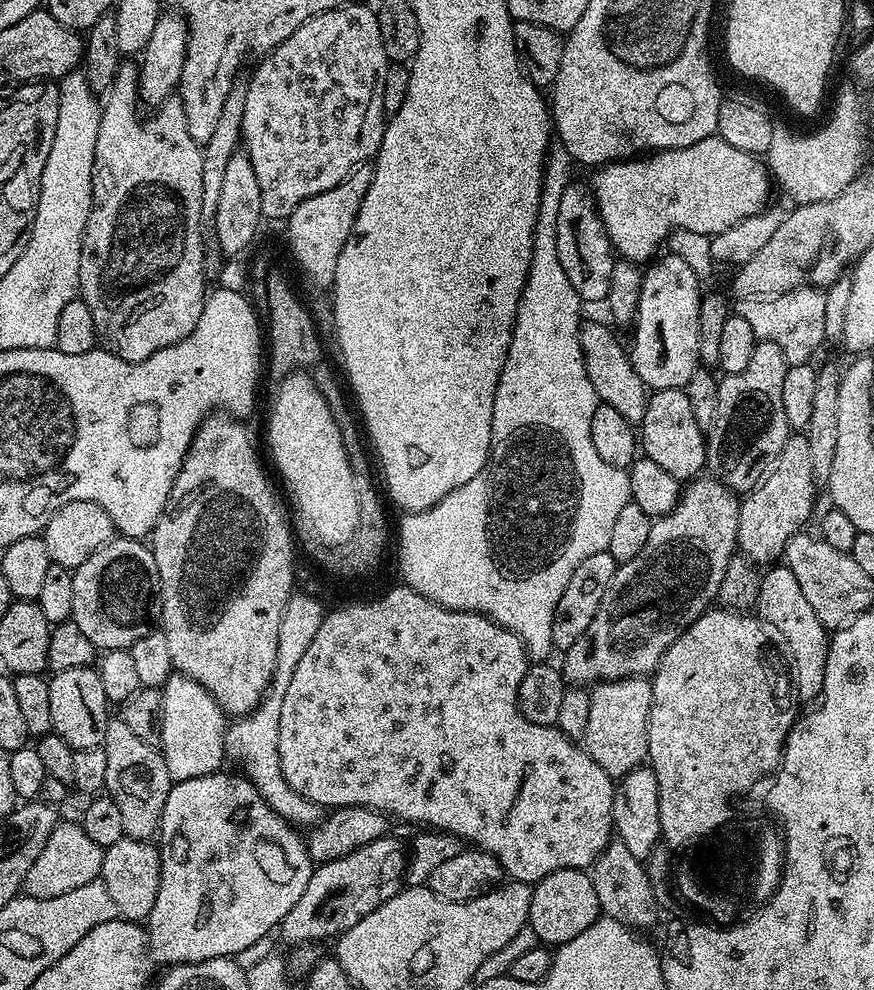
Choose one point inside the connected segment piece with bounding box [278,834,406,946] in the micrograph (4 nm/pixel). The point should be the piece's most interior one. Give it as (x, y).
(341, 892)

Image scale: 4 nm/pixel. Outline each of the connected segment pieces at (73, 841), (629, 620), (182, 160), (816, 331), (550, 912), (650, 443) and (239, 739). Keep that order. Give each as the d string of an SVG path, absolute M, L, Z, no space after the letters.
M57 823L52 833L46 838L42 850L34 858L24 876L23 891L34 898L54 898L58 894L66 894L66 890L74 890L78 886L86 886L86 882L97 879L104 861L104 849L86 834L79 823Z
M693 479L681 491L676 508L653 519L646 546L633 560L623 561L623 570L616 571L594 622L563 653L565 681L592 686L628 676L647 677L680 633L713 607L726 566L738 548L741 497L718 479L704 479Z
M121 63L114 74L112 85L102 100L102 111L98 122L98 142L94 142L94 166L92 167L92 205L88 221L84 227L84 236L80 240L80 287L79 299L90 306L90 315L94 317L94 330L99 343L118 358L128 362L140 362L186 338L190 330L198 322L198 314L202 314L202 306L206 295L204 288L204 240L200 237L202 227L202 148L190 138L190 130L186 130L186 110L182 106L179 95L173 94L158 105L156 112L145 124L140 124L140 116L136 113L136 104L140 100L140 74L135 63Z
M801 286L792 292L773 295L767 298L741 299L738 314L750 322L757 340L769 340L782 350L788 365L807 364L812 355L825 343L826 298L819 287Z
M563 868L536 881L532 888L527 927L534 930L541 945L559 946L582 934L582 930L591 928L593 922L601 919L601 916L598 894L594 894L591 875L578 868Z
M658 388L649 395L646 414L638 426L638 444L647 459L658 462L666 474L678 481L691 481L705 471L706 432L694 418L684 388Z
M280 684L280 692L264 694L260 703L246 716L237 716L227 725L224 733L224 754L229 761L240 763L239 771L262 794L262 798L282 819L293 826L308 824L315 826L322 819L321 805L310 802L294 786L286 782L278 758L278 718L282 718L282 698L286 698L286 689L290 684Z

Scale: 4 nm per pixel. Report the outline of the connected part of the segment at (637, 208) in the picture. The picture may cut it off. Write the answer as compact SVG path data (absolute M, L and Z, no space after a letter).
M718 134L702 138L702 142L694 142L694 146L609 162L597 167L595 172L590 187L612 247L623 259L637 262L651 261L657 255L656 247L671 234L672 228L715 234L742 222L767 205L764 203L768 200L770 185L768 165L759 155L730 146Z

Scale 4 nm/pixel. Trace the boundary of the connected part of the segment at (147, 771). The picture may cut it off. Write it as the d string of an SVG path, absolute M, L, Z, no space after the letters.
M119 718L109 719L102 747L106 754L104 788L107 795L114 798L114 803L118 805L118 811L122 814L125 837L151 841L157 835L162 810L174 783L166 770L163 754L156 744L148 744L142 738L138 738L138 734L133 734L130 726L126 726L126 722Z

